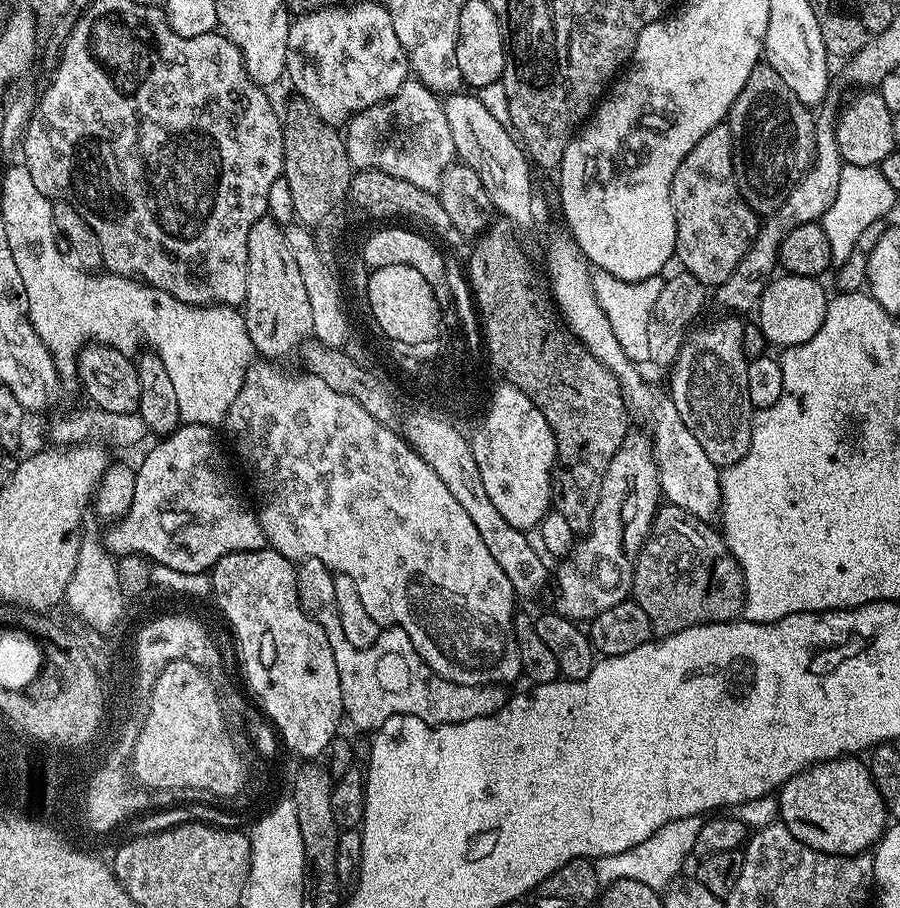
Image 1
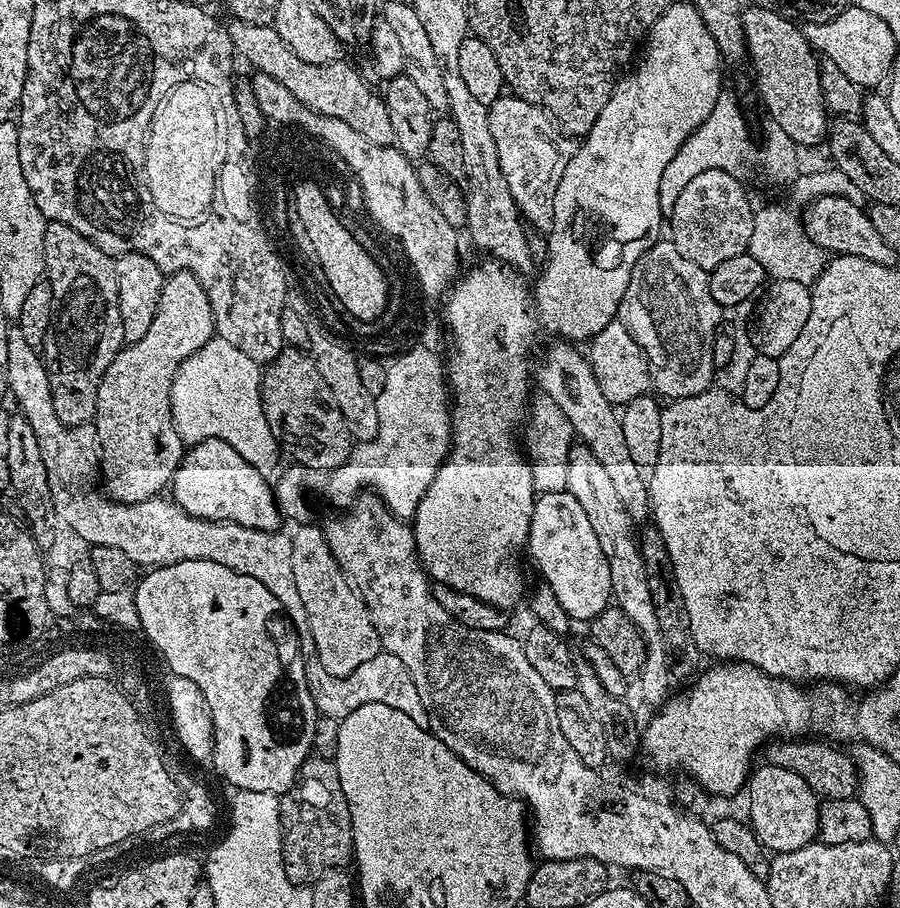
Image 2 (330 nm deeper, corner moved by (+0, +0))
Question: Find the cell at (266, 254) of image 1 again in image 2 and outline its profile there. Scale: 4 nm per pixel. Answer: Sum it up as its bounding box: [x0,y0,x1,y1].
[260,346,354,474]

